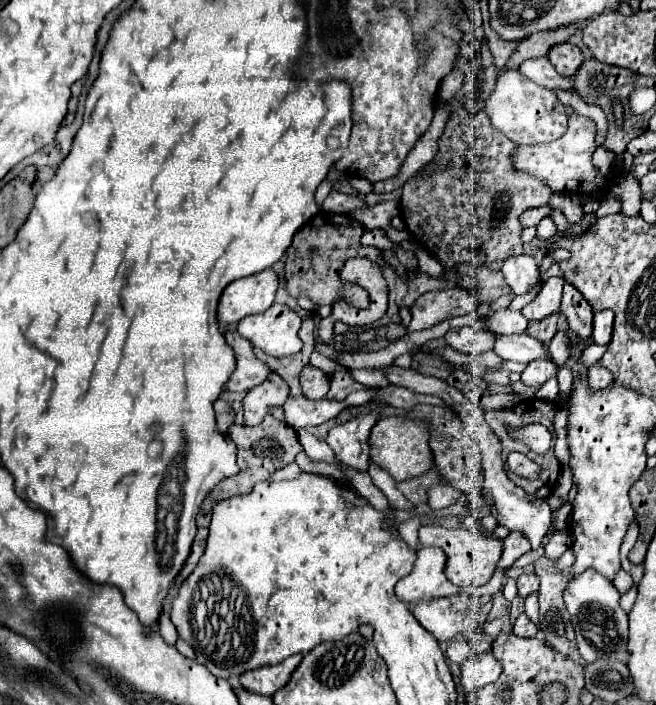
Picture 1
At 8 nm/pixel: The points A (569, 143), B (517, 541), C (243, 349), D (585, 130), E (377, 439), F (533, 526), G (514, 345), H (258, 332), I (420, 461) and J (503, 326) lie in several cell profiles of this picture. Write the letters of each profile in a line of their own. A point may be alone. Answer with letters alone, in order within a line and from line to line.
A D
B
C
E I
F
G
H
J

